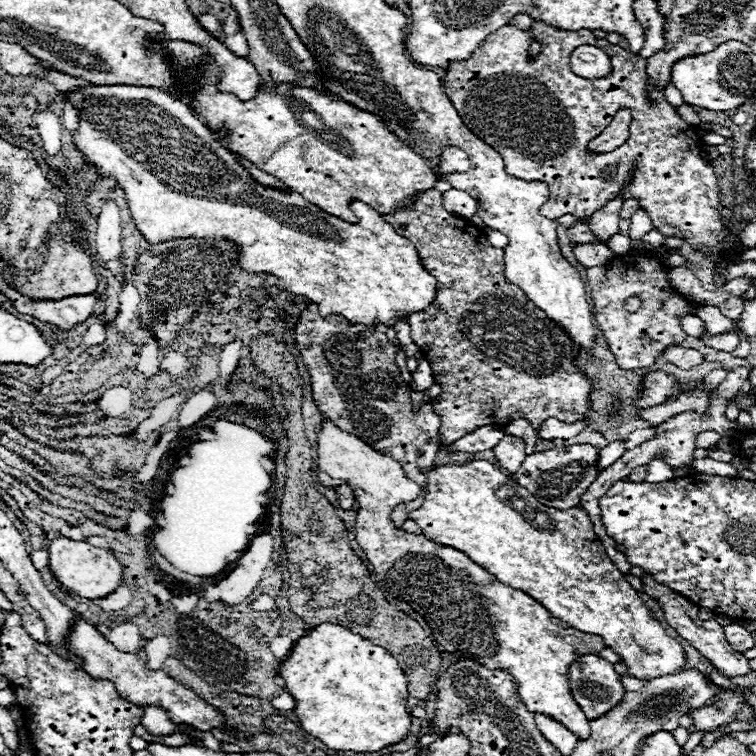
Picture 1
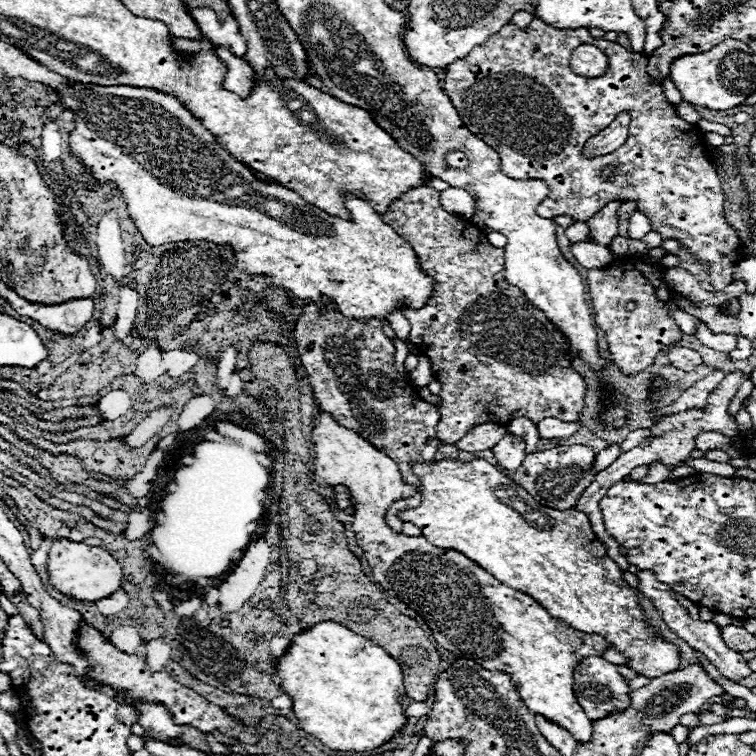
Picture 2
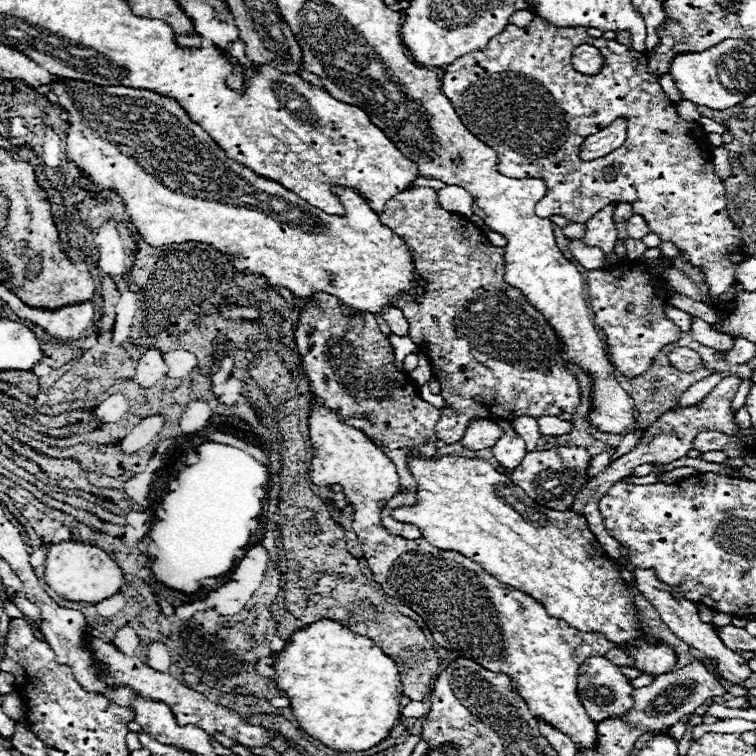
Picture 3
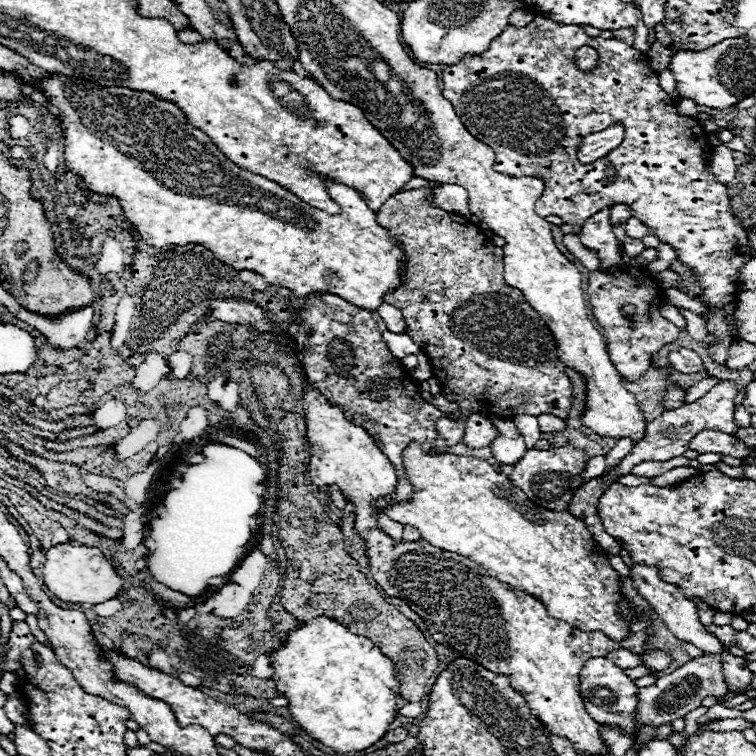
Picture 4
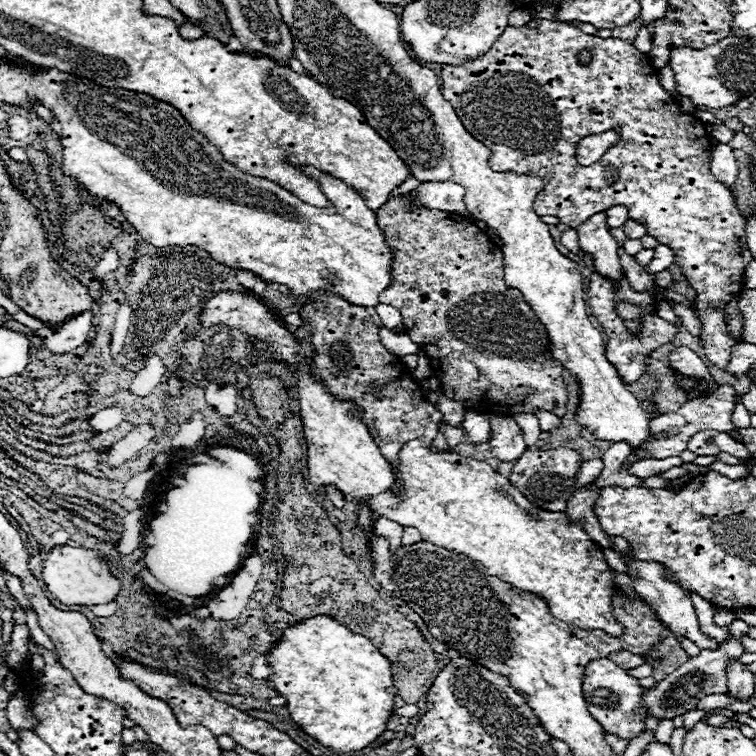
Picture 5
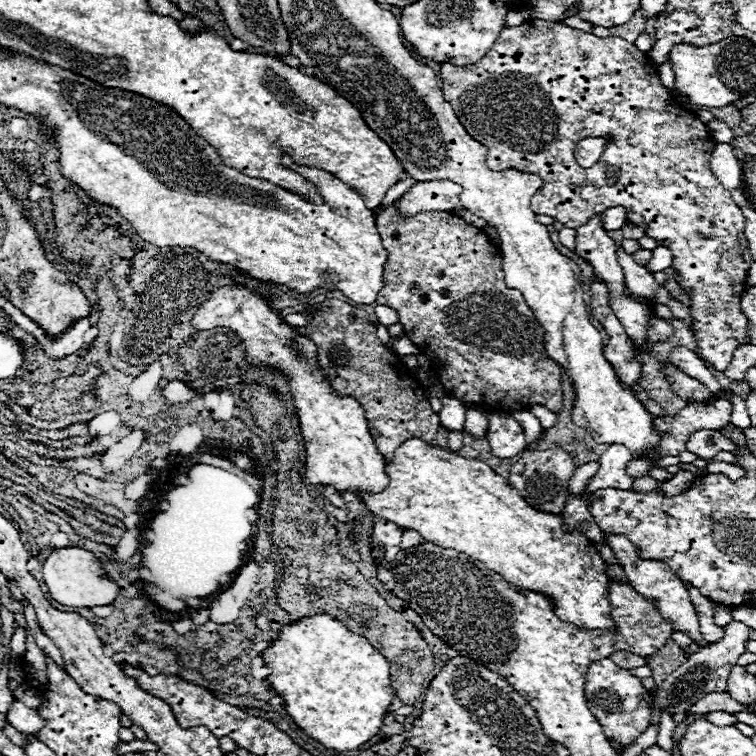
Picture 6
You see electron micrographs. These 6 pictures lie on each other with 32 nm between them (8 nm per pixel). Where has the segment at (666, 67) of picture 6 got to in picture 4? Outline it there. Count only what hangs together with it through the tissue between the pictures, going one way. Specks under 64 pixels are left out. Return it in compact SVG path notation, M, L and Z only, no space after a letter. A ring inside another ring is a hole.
M666 68L666 72L660 72L658 78L660 78L660 86L664 88L664 92L668 92L672 98L680 96L678 90L676 90L676 86L674 86L674 76L672 76L672 72L668 68Z

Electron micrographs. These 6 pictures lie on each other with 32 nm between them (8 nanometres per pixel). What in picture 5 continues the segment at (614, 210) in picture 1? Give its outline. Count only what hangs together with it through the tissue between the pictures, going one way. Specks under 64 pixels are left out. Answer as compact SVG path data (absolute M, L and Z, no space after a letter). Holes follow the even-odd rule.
M598 212L596 216L590 216L586 224L576 228L576 232L580 250L594 260L596 272L600 272L600 276L608 276L608 280L620 280L622 268L618 262L618 244L610 236L606 214Z

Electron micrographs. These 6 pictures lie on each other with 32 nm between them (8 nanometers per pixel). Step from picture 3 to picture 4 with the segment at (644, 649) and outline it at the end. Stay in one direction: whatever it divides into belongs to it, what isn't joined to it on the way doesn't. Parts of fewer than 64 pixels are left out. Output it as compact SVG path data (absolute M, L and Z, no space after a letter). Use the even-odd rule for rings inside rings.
M646 650L642 654L638 654L642 658L642 664L646 664L652 672L656 670L664 670L670 662L670 656L664 654L664 652L658 652L658 650Z

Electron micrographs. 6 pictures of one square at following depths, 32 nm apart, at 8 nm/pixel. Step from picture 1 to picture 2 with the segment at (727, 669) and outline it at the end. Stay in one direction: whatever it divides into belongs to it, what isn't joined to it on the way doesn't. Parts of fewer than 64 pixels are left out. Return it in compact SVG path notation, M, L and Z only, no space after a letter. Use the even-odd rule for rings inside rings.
M638 570L636 576L638 576L638 582L640 582L640 584L638 584L638 590L640 590L646 598L652 600L652 604L654 604L656 610L662 614L662 620L668 624L668 628L670 628L678 638L682 638L686 644L690 644L694 650L702 652L702 654L718 668L718 672L720 672L724 678L736 682L736 680L746 678L746 676L752 672L752 670L748 668L748 662L746 662L738 652L734 652L734 650L730 650L730 648L726 646L726 642L724 642L722 636L720 636L720 628L718 628L714 622L702 622L702 620L698 618L698 606L696 606L692 600L680 596L680 594L674 592L668 584L658 582L658 580L652 576L652 572L648 572L648 570Z

